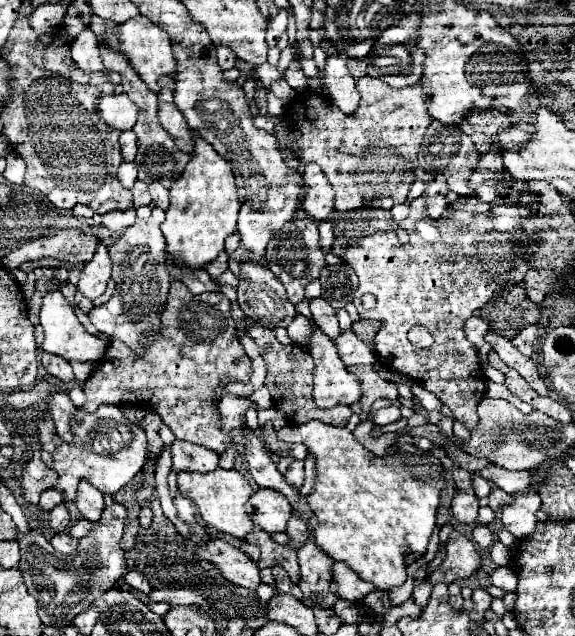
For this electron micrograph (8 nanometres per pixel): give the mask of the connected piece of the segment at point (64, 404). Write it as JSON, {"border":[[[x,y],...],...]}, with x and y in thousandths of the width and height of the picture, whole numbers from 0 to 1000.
{"border":[[[94,619],[83,632],[83,648],[97,667],[97,679],[104,682],[104,689],[118,698],[129,695],[129,682],[125,682],[125,660],[129,660],[129,648],[136,642],[125,635],[118,619]]]}

